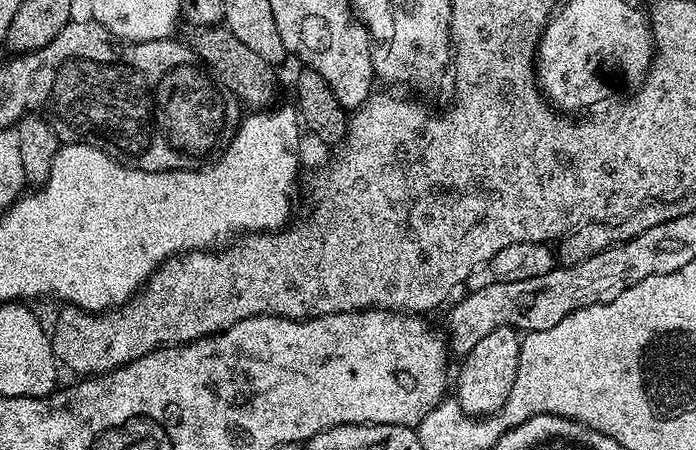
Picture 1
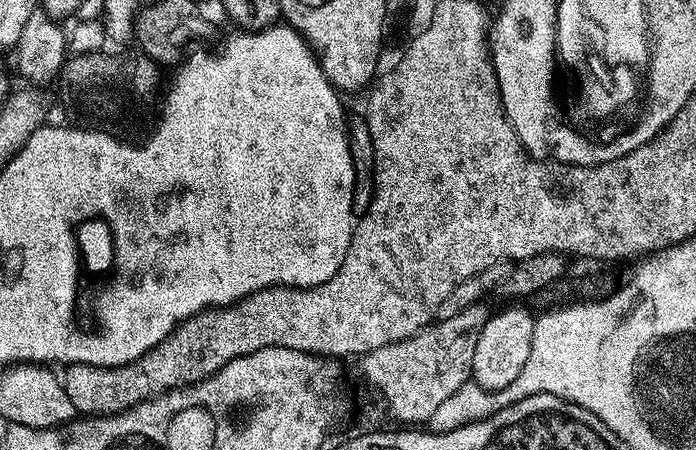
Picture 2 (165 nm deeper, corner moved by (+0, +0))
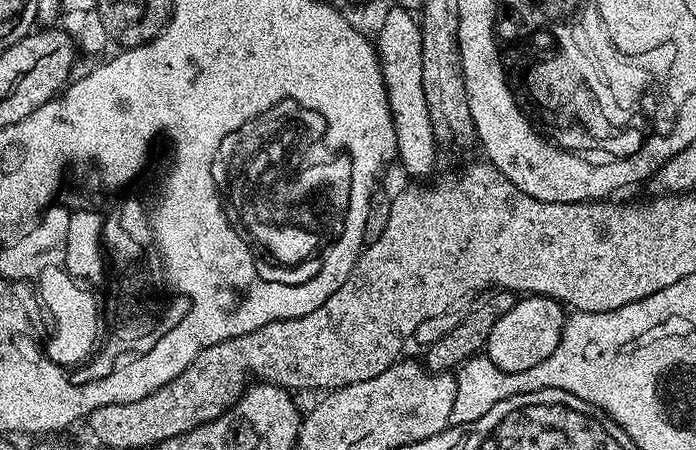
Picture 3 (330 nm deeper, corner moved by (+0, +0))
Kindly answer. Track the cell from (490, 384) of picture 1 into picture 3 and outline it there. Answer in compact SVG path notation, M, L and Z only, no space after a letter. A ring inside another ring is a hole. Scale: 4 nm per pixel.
M525 295L517 299L516 305L506 310L498 322L494 322L488 335L486 355L503 372L530 370L530 366L538 366L538 362L546 362L546 358L554 354L565 323L566 308L561 301L552 300L549 296Z

